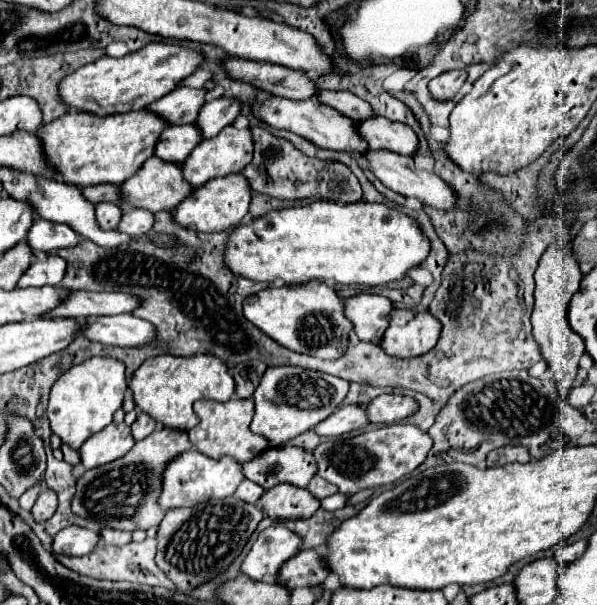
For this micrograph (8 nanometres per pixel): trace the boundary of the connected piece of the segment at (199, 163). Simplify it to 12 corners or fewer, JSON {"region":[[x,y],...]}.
{"region":[[226,125],[182,163],[194,187],[240,173],[252,161],[252,131]]}

